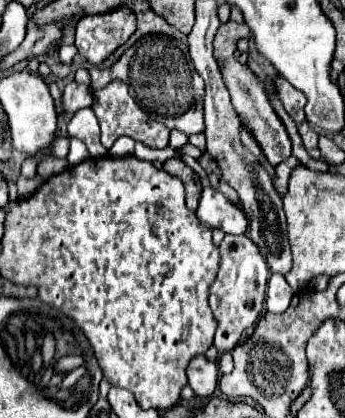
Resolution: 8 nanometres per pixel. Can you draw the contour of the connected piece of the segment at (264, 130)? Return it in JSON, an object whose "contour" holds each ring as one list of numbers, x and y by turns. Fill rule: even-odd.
{"contour":[[228,21,224,25,218,27,218,33,214,37,214,57,220,65,220,71,222,71,222,77,224,77,224,83,230,91,230,97,232,97,232,105,242,121,242,125,252,133,252,137,256,139,256,143,260,143,260,149,264,151,264,157,268,159,270,165,278,165,282,163,284,159,288,159,292,155,292,145,290,145,290,137,282,125,282,121,278,119,278,115,274,113,270,101,268,101,268,95,266,95,266,89,264,85,260,83,260,79,242,63,238,63,234,59,234,51,236,51,236,43,238,39,248,39,250,37,250,31,246,25,238,25,234,21]]}

